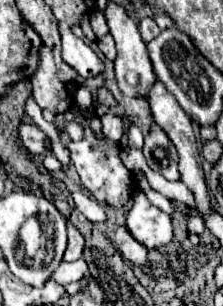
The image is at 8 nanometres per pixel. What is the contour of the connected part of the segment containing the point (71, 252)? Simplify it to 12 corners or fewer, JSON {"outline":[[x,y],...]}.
{"outline":[[68,224],[68,248],[64,260],[82,258],[84,236]]}

